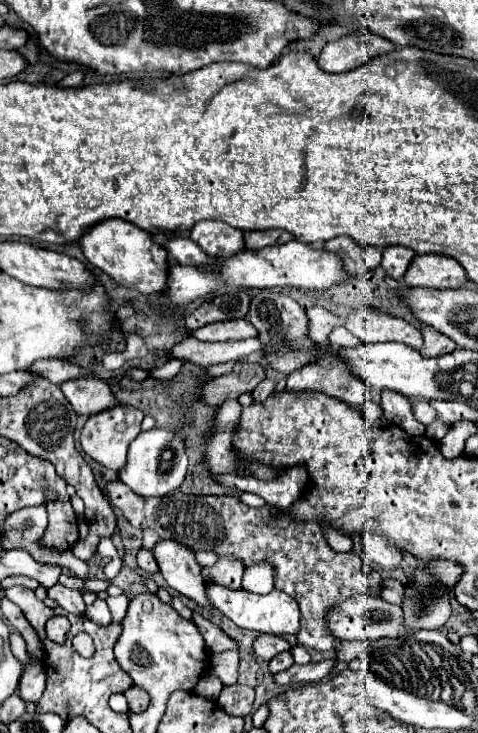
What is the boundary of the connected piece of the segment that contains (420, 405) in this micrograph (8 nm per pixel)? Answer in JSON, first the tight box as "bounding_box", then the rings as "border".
{"bounding_box":[413,400,437,426],"border":[[[417,400],[417,402],[413,402],[413,410],[415,410],[415,418],[419,418],[425,426],[431,424],[433,420],[437,420],[437,412],[429,406],[427,400]]]}

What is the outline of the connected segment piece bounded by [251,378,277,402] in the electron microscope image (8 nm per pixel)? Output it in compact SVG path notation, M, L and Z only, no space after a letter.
M265 378L253 392L251 392L251 396L253 396L253 400L257 400L257 402L263 402L269 394L273 394L273 390L275 390L275 380L273 378Z

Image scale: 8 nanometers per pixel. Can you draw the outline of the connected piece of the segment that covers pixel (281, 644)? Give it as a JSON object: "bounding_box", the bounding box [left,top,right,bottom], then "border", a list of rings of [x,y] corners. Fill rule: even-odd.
{"bounding_box":[253,634,291,660],"border":[[[261,634],[255,638],[253,642],[253,650],[261,660],[271,660],[275,654],[291,650],[291,644],[281,638],[281,636],[273,636],[273,634]]]}

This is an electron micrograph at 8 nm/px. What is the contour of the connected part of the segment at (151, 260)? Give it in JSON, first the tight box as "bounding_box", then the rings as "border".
{"bounding_box":[77,220,167,296],"border":[[[101,220],[101,224],[95,224],[83,232],[83,236],[77,240],[77,244],[83,250],[85,260],[105,272],[111,280],[115,280],[121,286],[135,288],[137,292],[151,296],[161,292],[165,288],[167,280],[167,250],[151,240],[151,236],[137,228],[135,224],[123,222],[123,220]]]}

